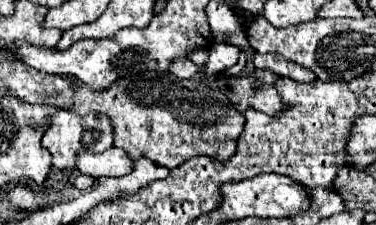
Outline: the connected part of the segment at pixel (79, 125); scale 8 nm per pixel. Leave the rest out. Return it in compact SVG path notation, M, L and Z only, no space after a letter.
M57 110L53 116L47 118L47 128L43 134L43 146L51 152L53 156L53 166L59 170L71 170L75 166L77 152L85 148L85 144L113 144L113 130L111 130L111 120L107 116L99 114L87 114L79 116L69 110Z

